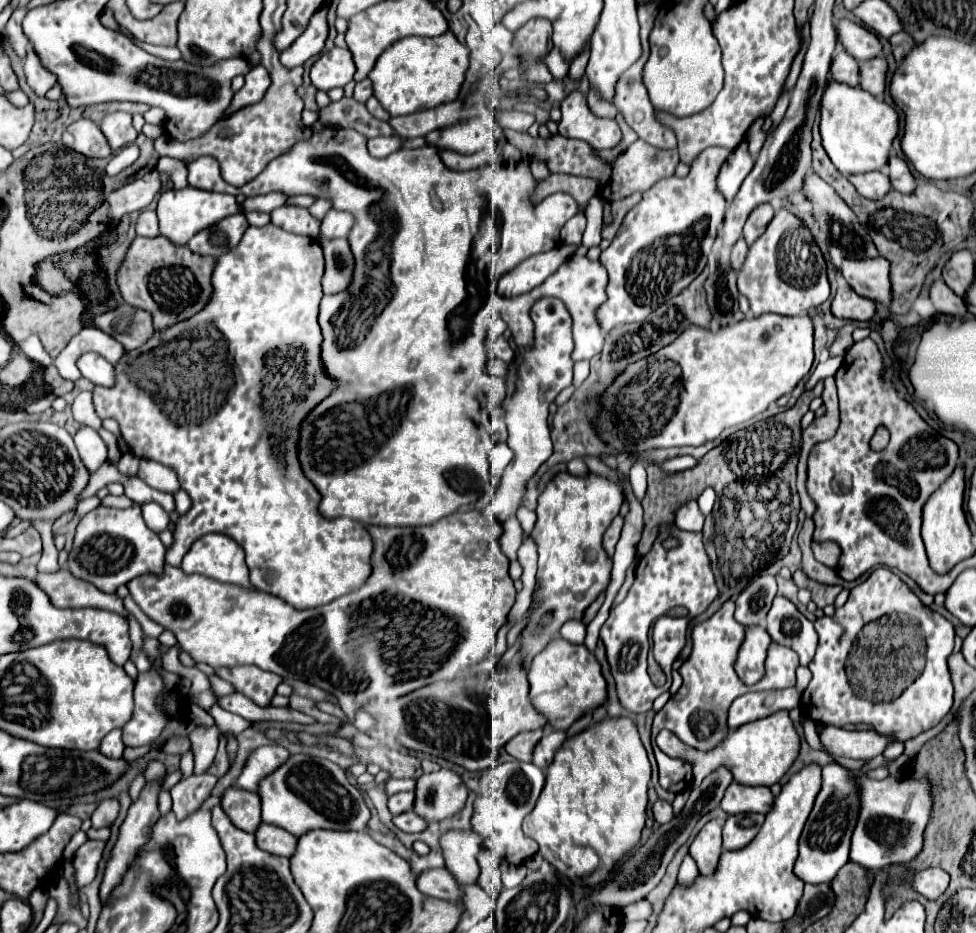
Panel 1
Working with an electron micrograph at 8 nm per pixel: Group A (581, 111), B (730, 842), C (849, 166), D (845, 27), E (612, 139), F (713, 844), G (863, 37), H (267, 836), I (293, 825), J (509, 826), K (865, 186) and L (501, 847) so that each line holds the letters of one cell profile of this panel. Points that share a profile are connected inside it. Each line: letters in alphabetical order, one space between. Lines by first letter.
A E
B
C
D G
F
H
I
J L
K

